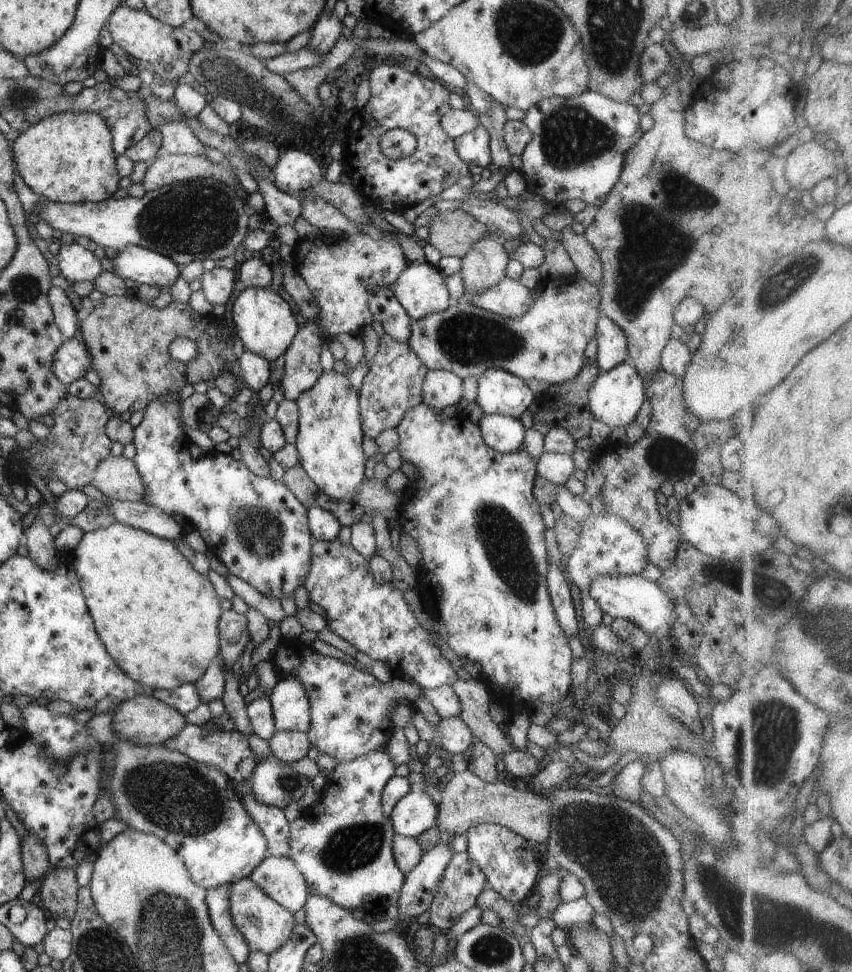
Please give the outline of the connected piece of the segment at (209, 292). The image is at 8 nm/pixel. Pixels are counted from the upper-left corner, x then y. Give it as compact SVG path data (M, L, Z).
M215 267L213 270L204 271L200 281L202 290L208 302L213 304L226 304L234 292L236 275L233 270L226 267Z

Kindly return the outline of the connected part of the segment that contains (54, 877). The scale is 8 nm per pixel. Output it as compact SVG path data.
M54 869L47 875L38 889L44 909L55 919L72 920L77 911L79 886L74 869Z

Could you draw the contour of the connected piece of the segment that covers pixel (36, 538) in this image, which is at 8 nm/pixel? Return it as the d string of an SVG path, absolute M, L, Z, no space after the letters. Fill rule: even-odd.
M36 518L30 526L23 530L26 534L26 548L29 557L44 570L55 567L59 559L59 552L54 545L55 538L52 537L48 528L39 518Z

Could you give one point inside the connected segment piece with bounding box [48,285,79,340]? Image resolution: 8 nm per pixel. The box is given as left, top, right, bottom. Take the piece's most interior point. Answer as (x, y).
(65, 316)

